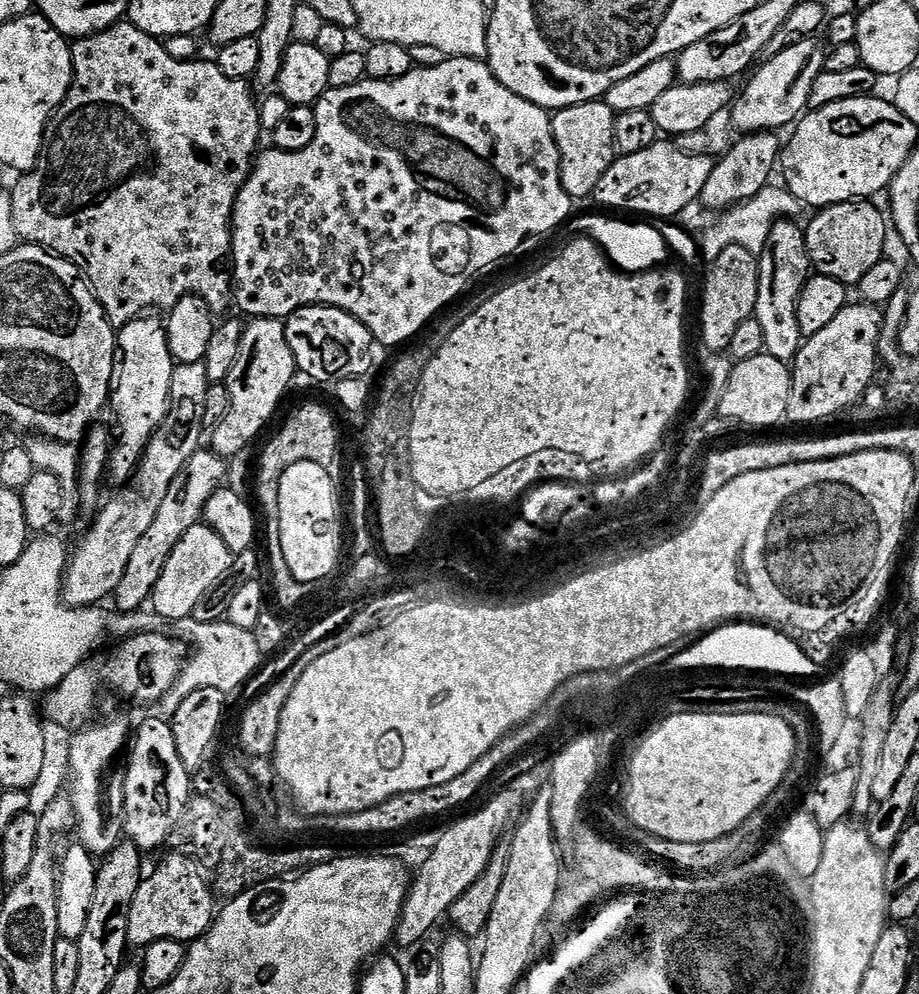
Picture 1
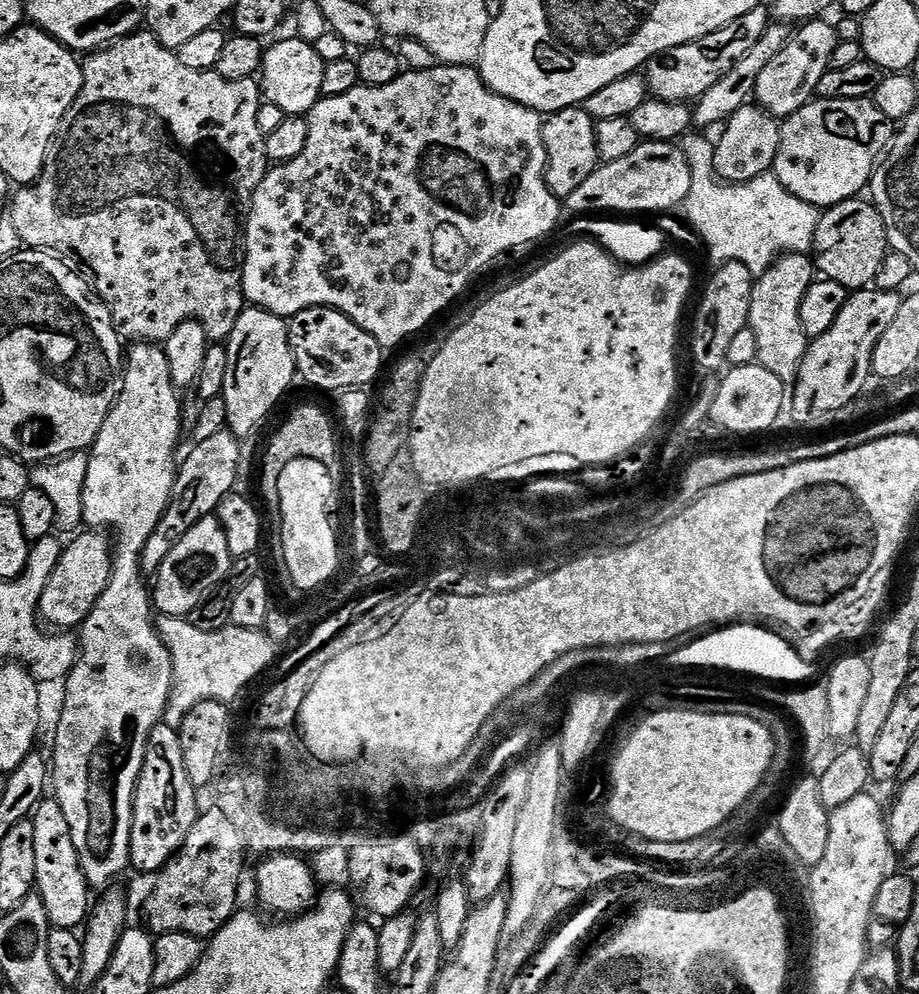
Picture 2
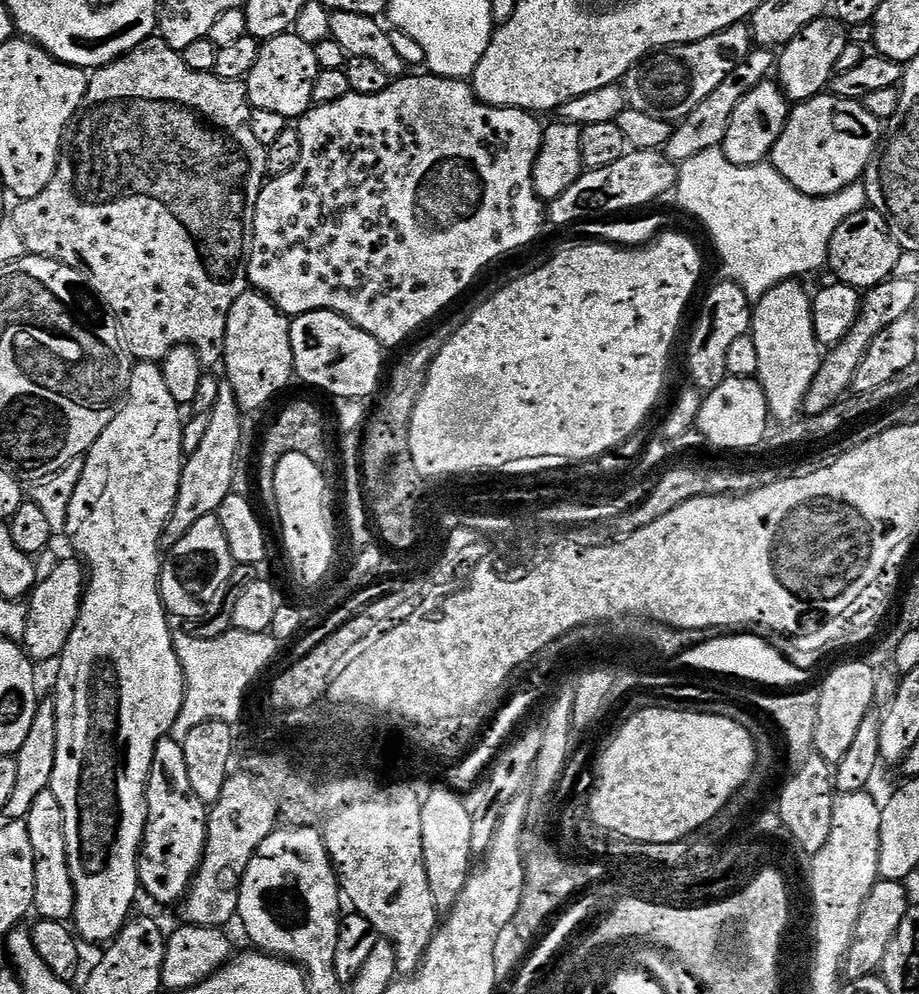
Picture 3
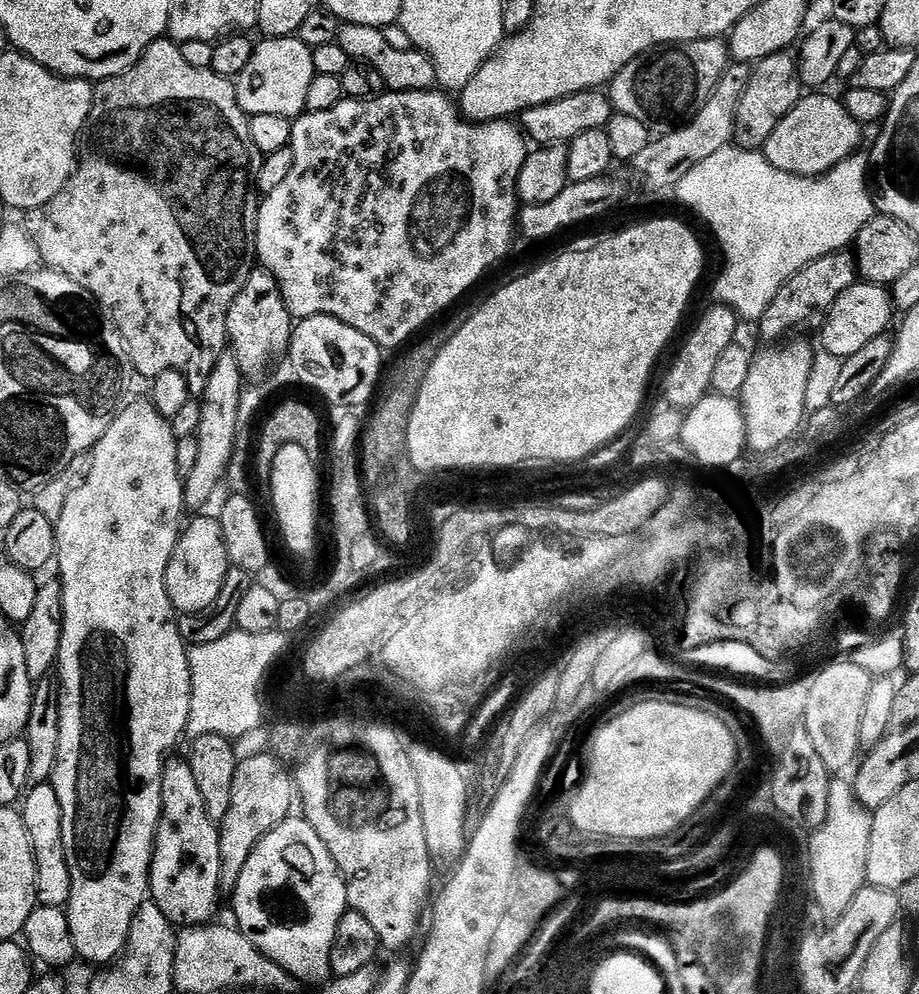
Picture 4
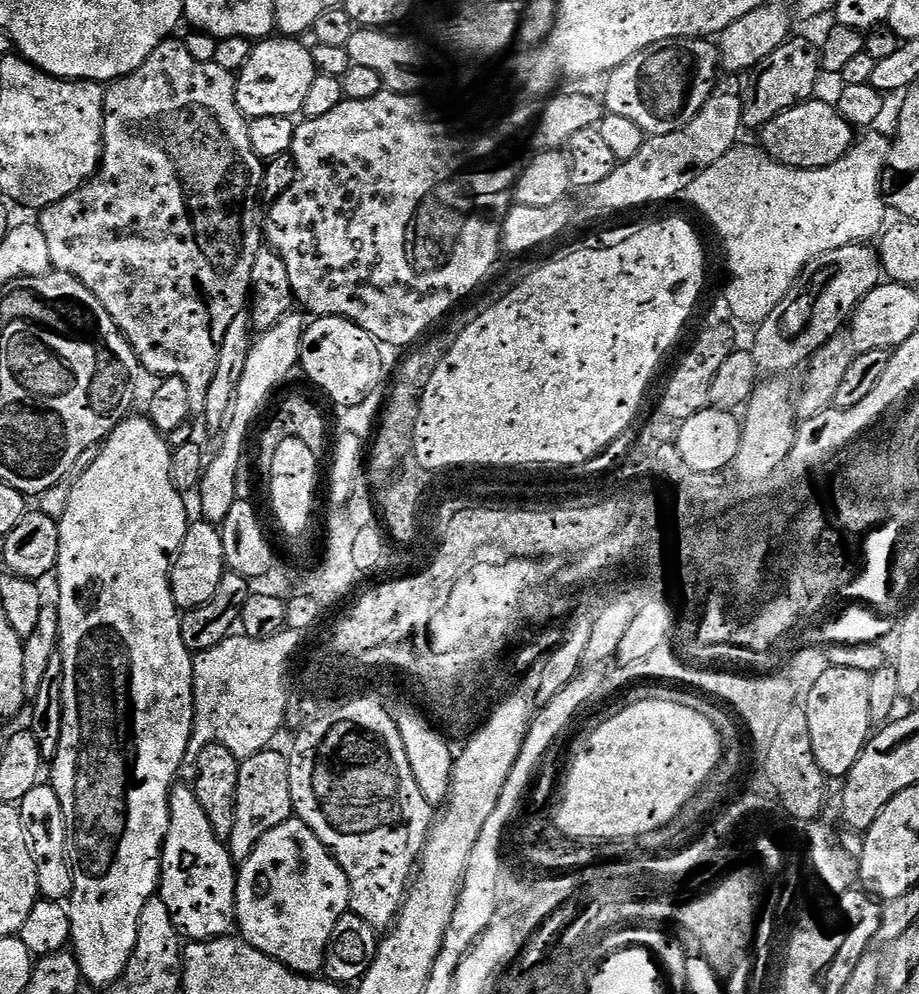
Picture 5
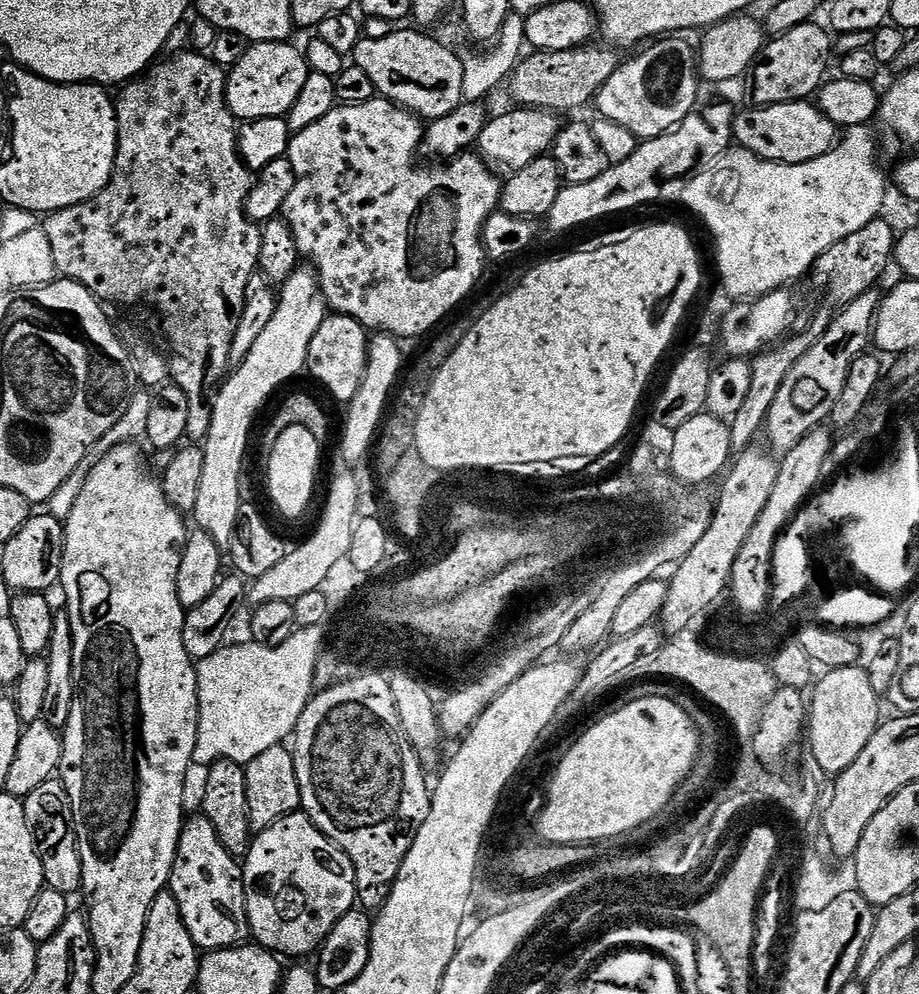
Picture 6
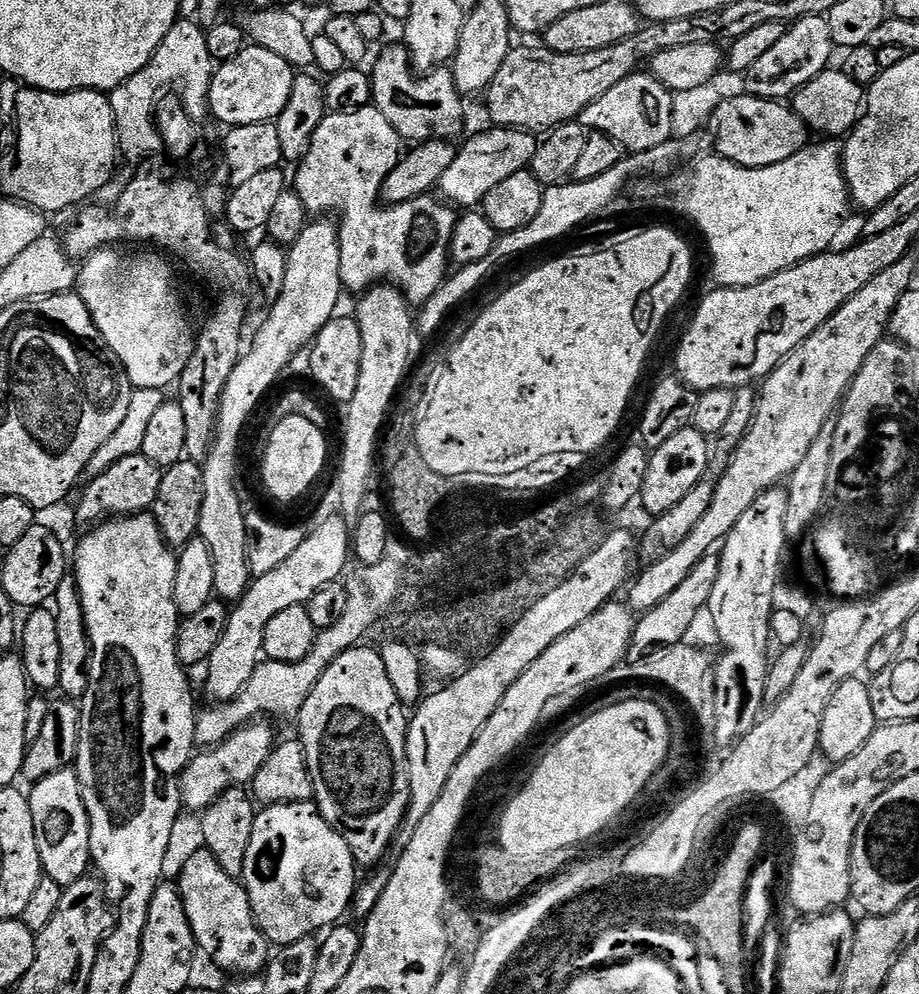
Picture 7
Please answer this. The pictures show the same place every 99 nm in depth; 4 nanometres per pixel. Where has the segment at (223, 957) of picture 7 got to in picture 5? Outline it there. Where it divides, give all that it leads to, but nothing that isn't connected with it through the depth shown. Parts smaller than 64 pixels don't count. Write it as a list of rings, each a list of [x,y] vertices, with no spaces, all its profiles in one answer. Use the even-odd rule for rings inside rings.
[[[183,782],[177,783],[168,796],[170,818],[164,839],[164,849],[160,851],[160,883],[158,895],[166,902],[166,910],[170,910],[170,922],[174,922],[176,932],[185,941],[213,940],[219,936],[231,936],[236,923],[236,877],[237,865],[228,853],[227,843],[214,834],[214,826],[210,826],[210,818],[206,818],[206,810],[202,810],[202,802],[198,802],[195,791]]]

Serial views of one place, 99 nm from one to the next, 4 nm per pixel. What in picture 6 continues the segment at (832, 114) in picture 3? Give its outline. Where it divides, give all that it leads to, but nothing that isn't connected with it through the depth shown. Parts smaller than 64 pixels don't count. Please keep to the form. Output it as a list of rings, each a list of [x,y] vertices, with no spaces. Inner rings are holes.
[[[808,100],[771,104],[769,108],[756,106],[751,110],[753,112],[741,111],[737,115],[732,127],[732,139],[753,157],[773,160],[776,164],[801,164],[820,158],[838,143],[836,124],[830,122],[817,105]]]

